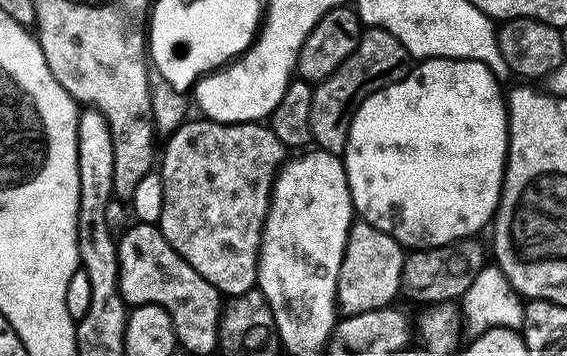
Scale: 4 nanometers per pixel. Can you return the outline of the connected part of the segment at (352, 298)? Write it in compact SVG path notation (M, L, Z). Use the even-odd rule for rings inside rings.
M357 219L353 223L352 229L348 231L346 238L346 250L342 258L340 273L336 279L336 298L338 308L344 316L357 316L370 310L387 308L393 303L396 295L401 295L402 270L404 269L405 249L392 237L382 230L378 230L374 225L368 224L365 220Z

